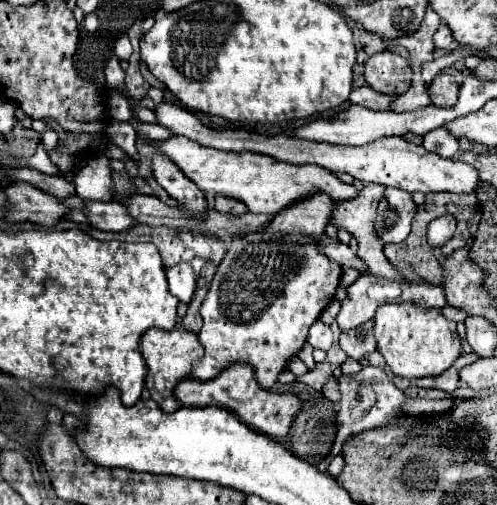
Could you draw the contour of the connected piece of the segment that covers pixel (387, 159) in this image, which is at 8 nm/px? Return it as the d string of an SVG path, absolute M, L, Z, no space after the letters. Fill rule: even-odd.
M159 103L153 109L157 123L169 129L175 135L183 135L191 141L215 147L215 149L225 149L225 151L255 151L255 153L265 153L281 161L305 165L305 163L315 163L319 167L325 167L327 171L345 171L353 175L359 181L365 183L377 183L385 187L397 187L407 193L429 193L429 191L457 191L457 193L471 193L479 185L479 175L477 171L463 163L463 161L453 161L453 159L443 159L439 155L433 155L425 151L421 145L409 143L403 137L381 137L373 143L361 145L361 147L345 147L345 145L331 145L331 143L317 143L317 141L307 141L307 139L297 139L289 135L259 135L253 131L245 129L229 129L229 131L217 131L207 125L203 125L189 109L171 105L171 103Z

